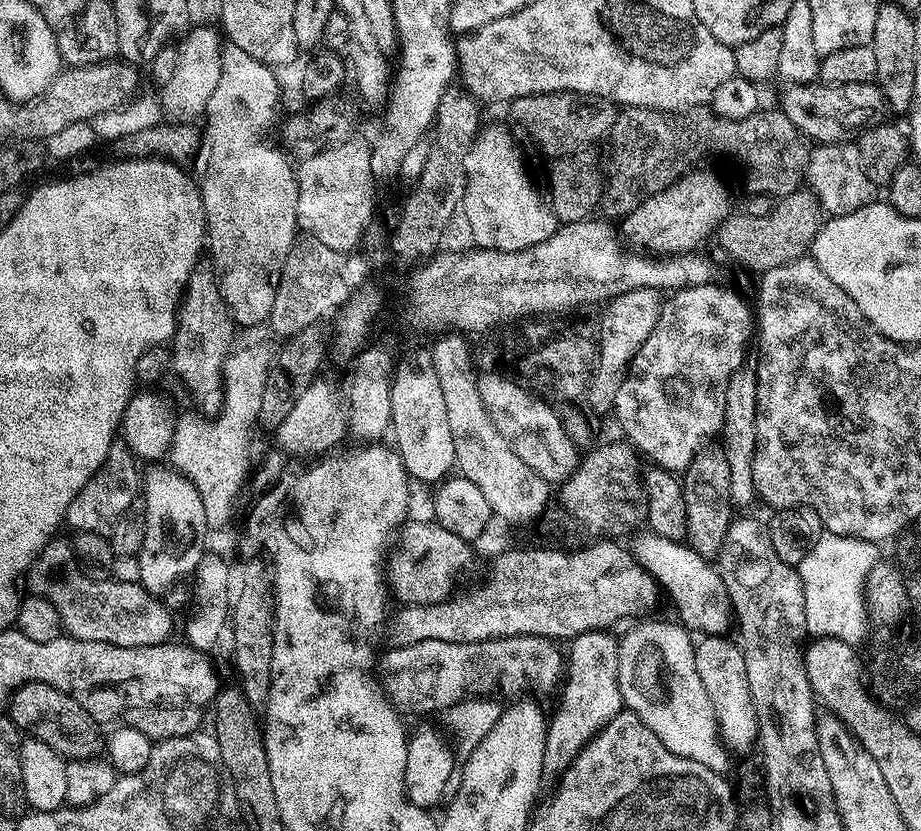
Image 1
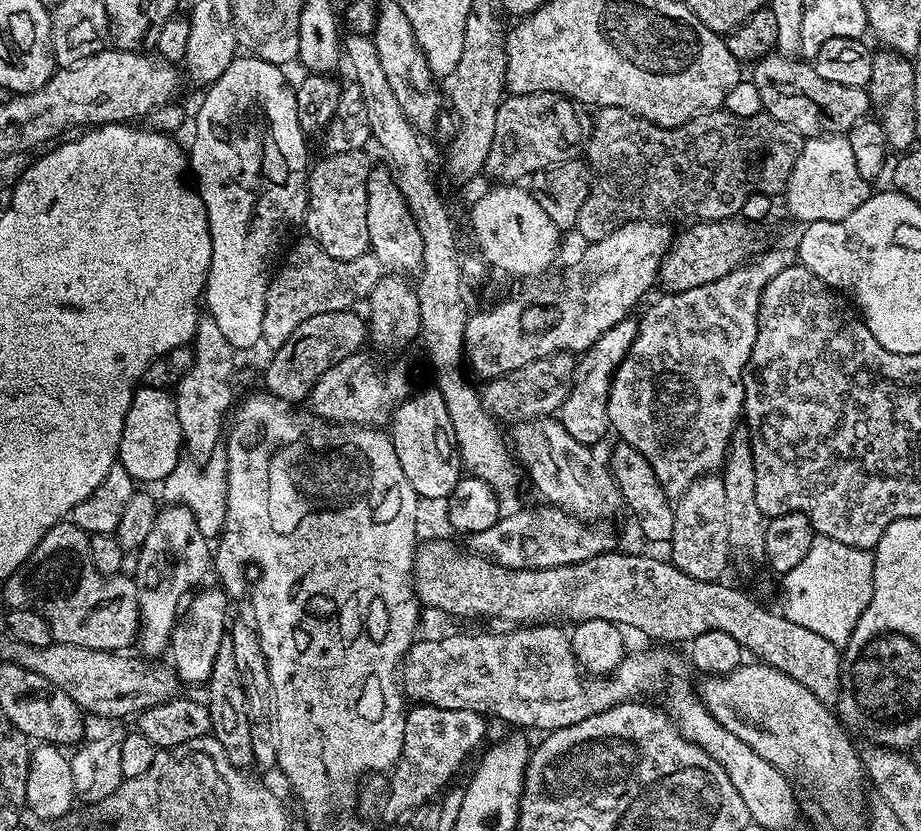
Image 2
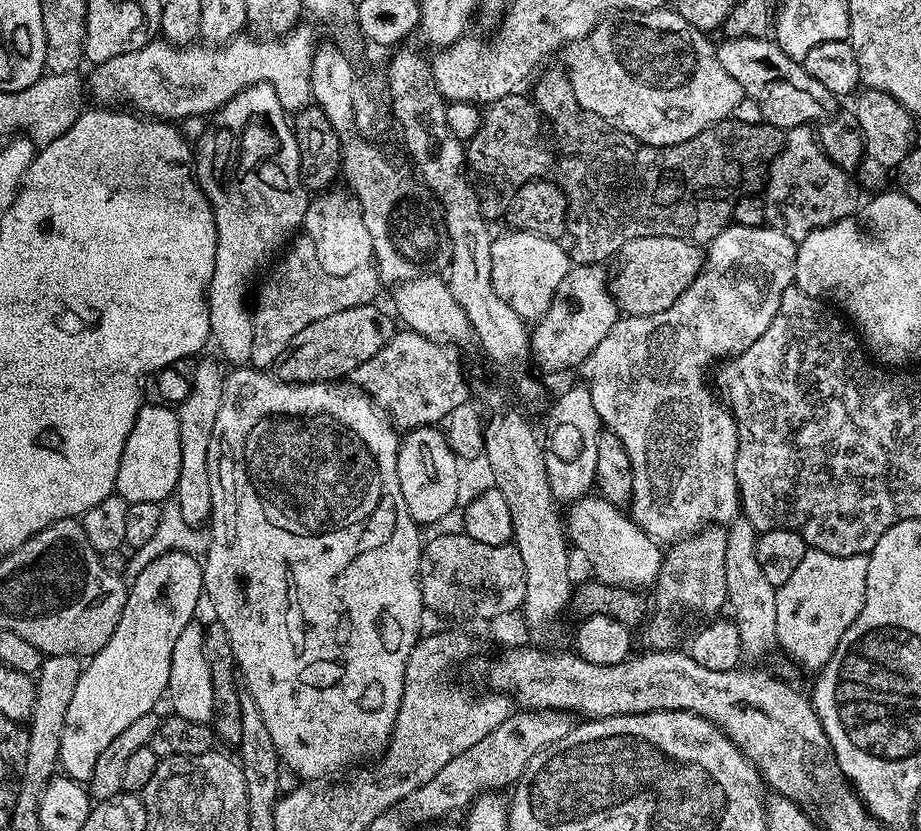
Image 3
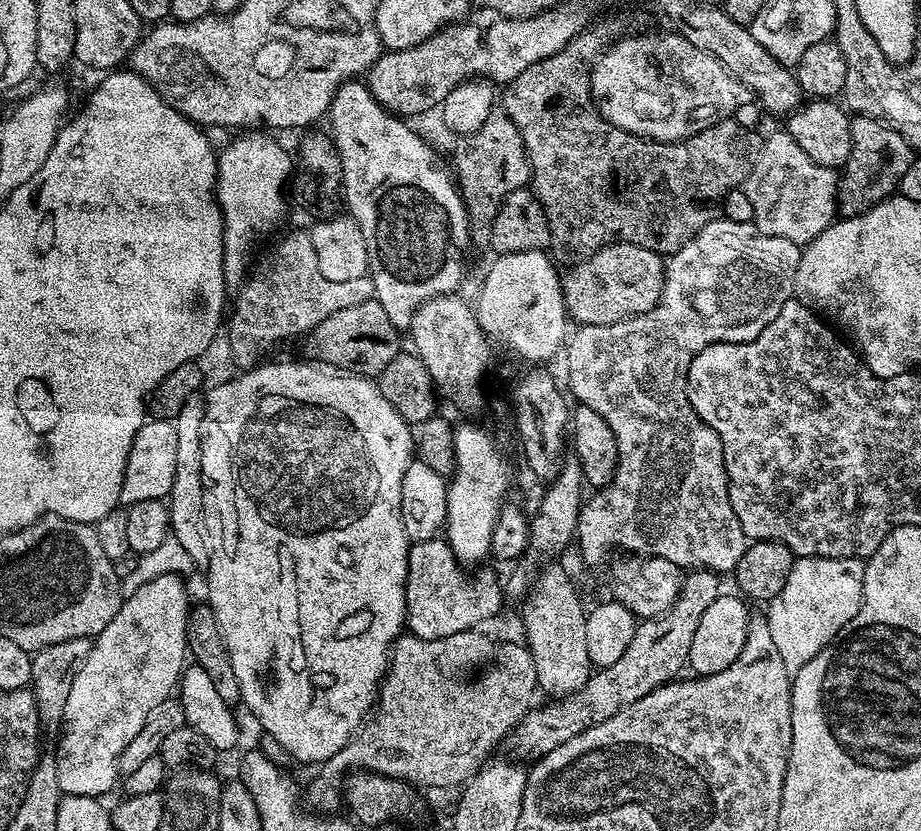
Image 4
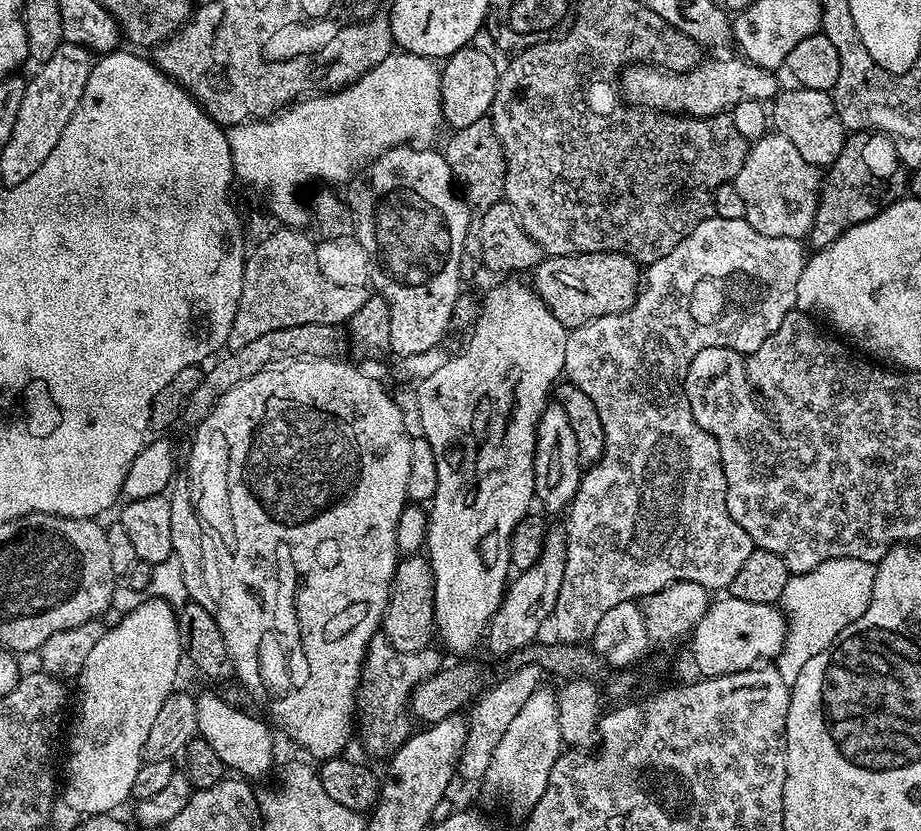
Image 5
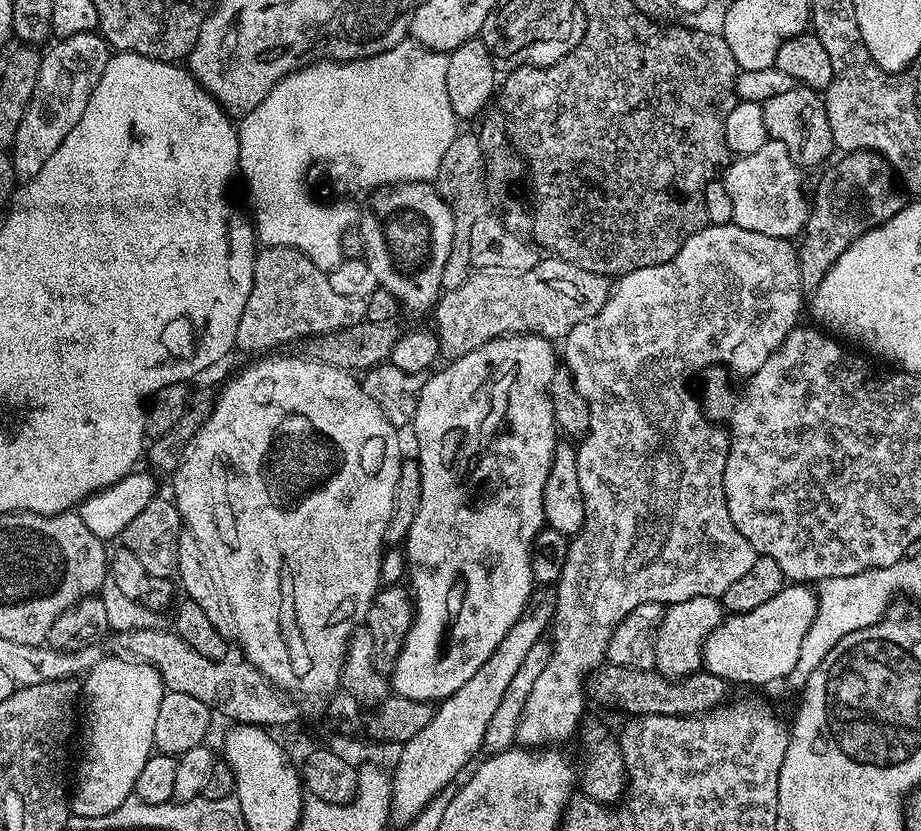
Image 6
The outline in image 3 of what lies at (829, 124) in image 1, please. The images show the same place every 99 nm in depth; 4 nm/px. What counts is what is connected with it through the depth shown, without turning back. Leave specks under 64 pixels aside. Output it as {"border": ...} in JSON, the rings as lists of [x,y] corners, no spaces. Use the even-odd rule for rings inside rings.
{"border":[[[724,38],[721,41],[716,44],[716,57],[718,62],[722,62],[722,70],[726,70],[726,74],[730,74],[730,78],[734,78],[734,82],[738,82],[738,86],[742,86],[747,99],[758,102],[758,110],[762,110],[765,124],[773,124],[775,128],[787,130],[811,125],[813,123],[811,120],[823,122],[833,115],[834,97],[832,92],[826,90],[826,86],[822,86],[822,82],[818,82],[816,78],[810,78],[810,74],[806,74],[803,63],[786,55],[776,45],[775,39],[734,38],[729,40]]]}

